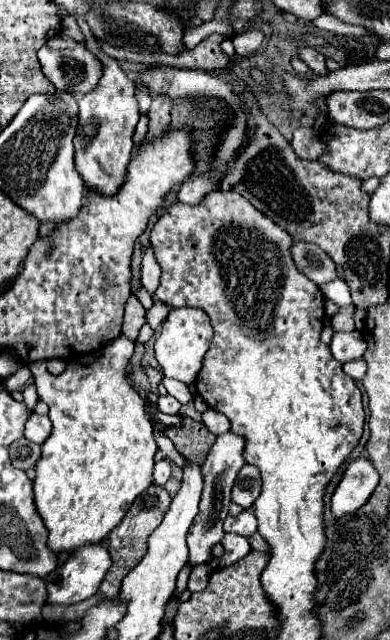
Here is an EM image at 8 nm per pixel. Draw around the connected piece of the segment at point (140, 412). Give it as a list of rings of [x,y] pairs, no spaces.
[[[122,335],[122,337],[114,339],[114,341],[110,341],[106,347],[102,347],[102,357],[98,359],[98,363],[92,363],[92,365],[70,363],[62,375],[50,375],[50,373],[46,371],[46,363],[44,363],[44,361],[42,361],[42,363],[30,363],[30,365],[28,365],[28,369],[32,371],[34,383],[36,383],[36,387],[38,387],[40,399],[50,407],[50,421],[52,421],[52,425],[54,425],[50,437],[48,437],[48,439],[44,441],[44,445],[42,445],[42,457],[38,459],[38,463],[36,463],[36,467],[34,467],[34,469],[36,469],[36,477],[34,477],[34,503],[36,503],[38,515],[42,517],[42,521],[44,521],[44,525],[46,525],[46,529],[48,529],[48,547],[50,547],[50,551],[56,553],[56,555],[62,555],[62,553],[74,555],[74,553],[76,553],[80,547],[84,547],[84,545],[102,543],[102,541],[108,537],[108,533],[110,533],[114,527],[118,527],[118,523],[124,519],[124,515],[126,515],[126,511],[130,509],[132,501],[134,501],[142,491],[146,491],[150,485],[154,485],[154,477],[152,477],[152,473],[154,473],[154,453],[156,453],[158,447],[156,447],[156,441],[154,441],[154,437],[152,437],[152,421],[150,421],[150,417],[146,415],[146,401],[144,401],[144,399],[130,387],[130,383],[126,381],[126,365],[128,365],[128,361],[130,361],[132,353],[134,353],[134,343]]]

